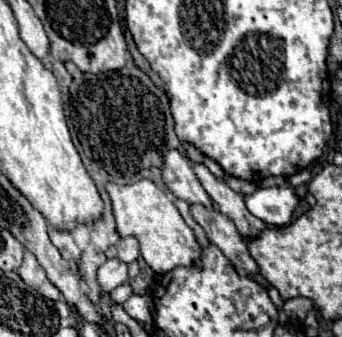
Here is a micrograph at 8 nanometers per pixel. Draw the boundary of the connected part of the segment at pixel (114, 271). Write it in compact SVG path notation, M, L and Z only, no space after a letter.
M107 259L107 261L101 265L99 273L97 273L97 281L99 281L101 289L109 293L109 291L113 291L115 287L127 283L127 279L129 279L127 267L129 267L129 265L123 263L123 261L119 261L119 259Z

